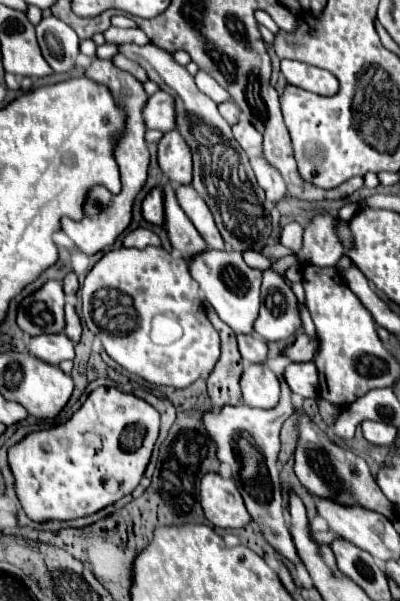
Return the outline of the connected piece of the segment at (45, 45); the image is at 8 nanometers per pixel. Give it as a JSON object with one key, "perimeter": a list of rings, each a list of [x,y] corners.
{"perimeter":[[[45,16],[35,30],[43,58],[53,72],[69,72],[79,56],[79,36],[75,30],[55,16]]]}

